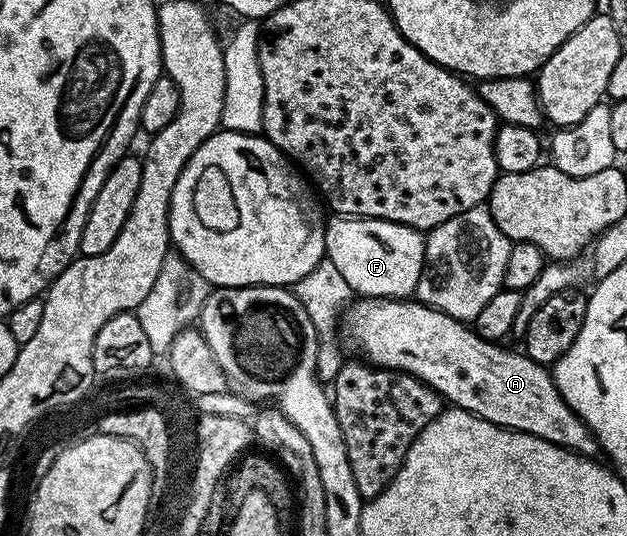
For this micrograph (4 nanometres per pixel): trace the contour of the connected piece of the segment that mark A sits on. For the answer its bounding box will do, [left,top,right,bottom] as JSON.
[341,297,600,458]

